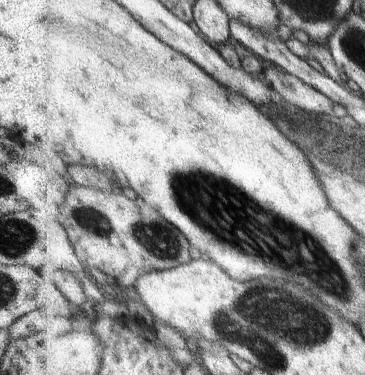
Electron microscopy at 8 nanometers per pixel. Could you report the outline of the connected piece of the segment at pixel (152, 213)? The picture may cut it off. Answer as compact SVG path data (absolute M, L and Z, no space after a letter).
M143 199L141 202L133 200L135 204L139 204L139 220L135 226L137 238L155 256L163 258L177 256L179 244L177 244L177 232L173 232L173 224L147 202L143 206L143 201Z

